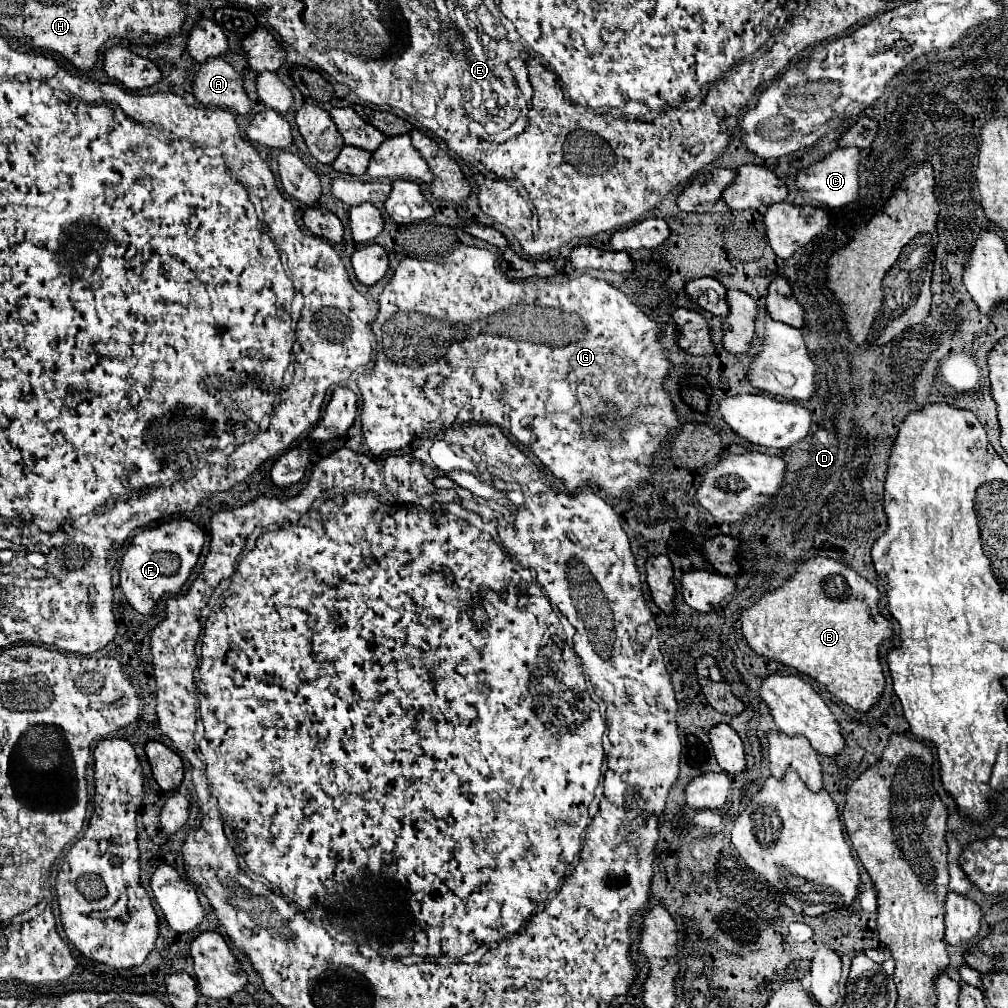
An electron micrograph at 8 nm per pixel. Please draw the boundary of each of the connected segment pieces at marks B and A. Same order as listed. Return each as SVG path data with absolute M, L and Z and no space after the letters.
M813 557L799 565L797 573L787 585L765 593L759 603L741 613L743 635L757 655L793 667L801 675L813 677L837 699L859 713L867 713L881 701L885 687L883 667L879 663L879 647L893 637L891 621L879 611L879 597L878 588L851 567L827 557Z
M207 59L195 77L193 93L203 105L251 115L255 103L247 97L243 79L243 73L235 71L225 59Z

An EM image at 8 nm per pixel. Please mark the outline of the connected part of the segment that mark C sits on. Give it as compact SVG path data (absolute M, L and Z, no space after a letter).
M857 147L835 149L823 161L817 161L811 167L797 173L797 189L803 193L805 201L819 201L823 205L849 205L859 199L861 191L859 161L861 161L861 149Z

